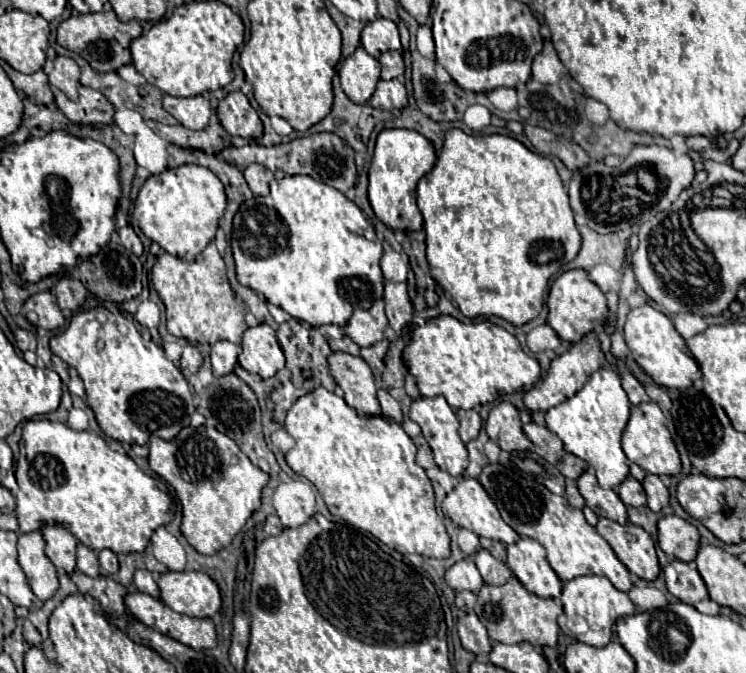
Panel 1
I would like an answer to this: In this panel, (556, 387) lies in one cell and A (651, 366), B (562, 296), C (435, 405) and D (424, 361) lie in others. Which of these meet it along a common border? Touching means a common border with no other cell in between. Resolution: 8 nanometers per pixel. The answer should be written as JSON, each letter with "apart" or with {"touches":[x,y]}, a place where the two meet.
{"A":"apart","B":{"touches":[582,338]},"C":"apart","D":{"touches":[534,384]}}

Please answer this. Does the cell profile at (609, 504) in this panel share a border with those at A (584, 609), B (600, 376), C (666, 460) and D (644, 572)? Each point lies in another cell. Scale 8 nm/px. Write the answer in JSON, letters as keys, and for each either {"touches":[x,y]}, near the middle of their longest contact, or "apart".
{"A":"apart","B":{"touches":[597,480]},"C":"apart","D":{"touches":[613,520]}}

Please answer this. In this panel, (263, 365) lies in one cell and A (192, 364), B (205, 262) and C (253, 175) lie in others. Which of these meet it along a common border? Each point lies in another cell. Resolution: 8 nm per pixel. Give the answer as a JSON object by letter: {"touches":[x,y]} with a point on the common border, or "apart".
{"A":"apart","B":{"touches":[242,334]},"C":"apart"}

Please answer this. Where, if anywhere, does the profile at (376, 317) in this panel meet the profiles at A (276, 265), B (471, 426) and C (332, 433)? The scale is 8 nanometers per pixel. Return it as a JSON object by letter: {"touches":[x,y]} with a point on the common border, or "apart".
{"A":{"touches":[359,308]},"B":"apart","C":"apart"}

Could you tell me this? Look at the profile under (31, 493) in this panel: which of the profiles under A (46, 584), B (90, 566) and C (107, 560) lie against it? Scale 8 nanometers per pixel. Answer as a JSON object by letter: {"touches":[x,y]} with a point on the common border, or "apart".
{"A":{"touches":[28,532]},"B":{"touches":[87,546]},"C":{"touches":[109,550]}}

